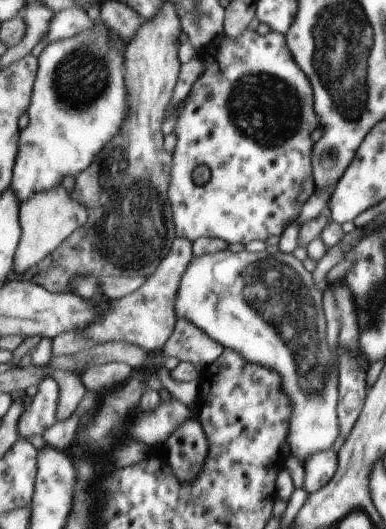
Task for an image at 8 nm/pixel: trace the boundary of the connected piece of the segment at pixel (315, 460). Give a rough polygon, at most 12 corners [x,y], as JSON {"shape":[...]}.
{"shape":[[315,452],[303,465],[302,489],[316,492],[336,470],[337,454]]}

